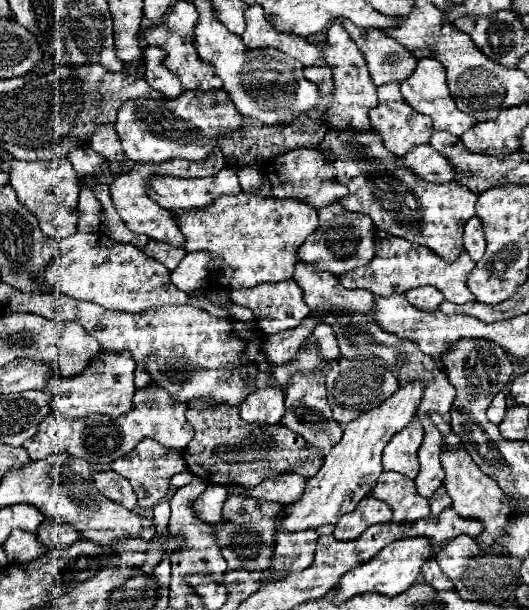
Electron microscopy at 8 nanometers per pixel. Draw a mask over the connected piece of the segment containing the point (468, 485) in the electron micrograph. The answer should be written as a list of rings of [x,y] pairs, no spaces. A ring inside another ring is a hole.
[[[432,416],[436,428],[442,432],[444,438],[444,452],[442,452],[442,468],[446,472],[444,478],[444,488],[448,492],[448,496],[452,498],[452,508],[460,514],[460,516],[468,516],[468,518],[476,518],[484,524],[484,532],[482,536],[476,538],[476,542],[484,548],[494,544],[494,538],[504,536],[504,528],[510,520],[510,500],[506,498],[506,494],[498,488],[496,480],[490,480],[488,476],[484,476],[484,472],[470,460],[470,454],[462,448],[462,442],[458,440],[458,436],[454,436],[450,422],[444,420],[442,416]]]

